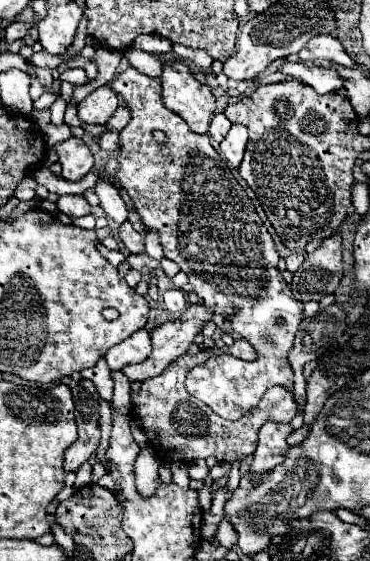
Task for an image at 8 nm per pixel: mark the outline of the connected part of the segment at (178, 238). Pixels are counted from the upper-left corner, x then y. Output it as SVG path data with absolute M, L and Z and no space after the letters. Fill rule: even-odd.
M128 68L120 72L118 78L112 80L110 88L126 102L126 106L130 108L132 120L120 132L120 150L108 158L108 164L102 170L92 170L78 182L64 180L62 176L52 174L50 168L46 166L40 166L32 174L32 178L36 180L36 184L42 184L50 192L56 192L56 194L82 196L86 190L94 190L98 180L106 180L110 184L118 182L118 186L128 192L144 224L160 232L160 242L164 246L166 258L174 260L180 266L180 270L188 276L188 282L194 286L200 298L200 304L208 308L210 312L222 314L230 322L234 332L250 340L250 344L254 346L258 354L254 362L220 360L220 364L216 364L216 374L220 376L206 376L200 364L192 370L192 378L190 374L186 378L186 390L192 396L208 404L222 418L238 420L252 406L260 402L268 386L282 386L288 392L294 392L294 370L290 366L288 352L292 350L294 334L300 328L300 322L304 320L304 304L300 300L294 300L290 286L284 282L276 266L280 256L276 252L272 236L268 234L264 222L260 220L246 190L236 182L226 162L212 148L210 138L190 132L190 126L178 114L164 108L164 104L160 102L160 94L162 94L160 78L150 78L146 74L140 74L136 68ZM154 130L162 130L166 134L164 144L158 144L152 138Z

